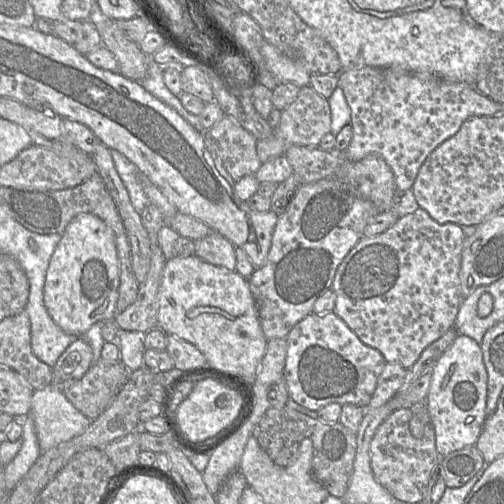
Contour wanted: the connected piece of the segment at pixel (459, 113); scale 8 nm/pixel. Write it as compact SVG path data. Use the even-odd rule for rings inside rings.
M373 67L342 69L338 74L338 86L344 92L351 110L350 124L353 136L343 151L348 162L356 162L376 154L391 168L399 193L412 189L421 165L430 153L445 140L456 134L461 125L474 116L502 115L502 104L480 93L473 84L442 80L437 77L418 77L404 70L388 70Z

